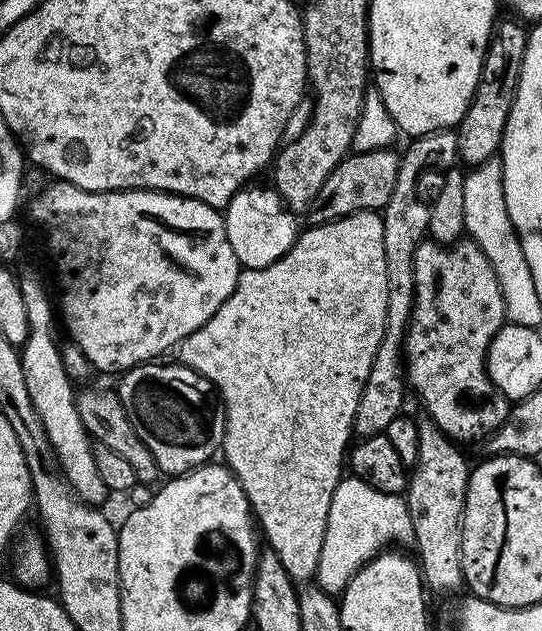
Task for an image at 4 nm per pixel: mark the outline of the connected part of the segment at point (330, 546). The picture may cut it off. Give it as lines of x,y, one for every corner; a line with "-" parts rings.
344,477
339,481
332,493
332,505
326,522
324,545
320,549
320,561
318,562
318,574
316,576
317,586
332,596
341,596
350,583
350,578
364,564
382,554
391,545
402,545
398,543
409,544
413,538
412,517
402,495
393,495
392,493
384,493
380,489
372,489
372,485
368,485
362,479

